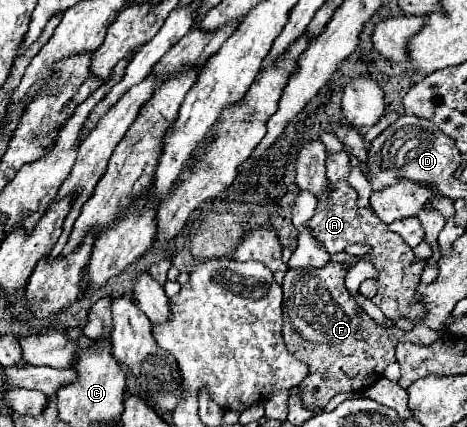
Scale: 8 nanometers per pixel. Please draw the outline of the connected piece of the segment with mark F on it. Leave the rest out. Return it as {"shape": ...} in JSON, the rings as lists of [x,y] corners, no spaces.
{"shape":[[[358,260],[344,262],[344,264],[342,262],[328,262],[328,266],[322,266],[322,268],[316,268],[316,270],[290,268],[286,272],[284,282],[282,282],[282,290],[284,290],[284,302],[282,302],[284,326],[282,326],[282,336],[284,336],[286,348],[290,350],[290,354],[310,366],[310,376],[300,384],[302,404],[308,410],[324,408],[328,404],[328,400],[332,396],[336,396],[338,392],[360,394],[368,386],[378,382],[382,378],[384,368],[396,360],[394,358],[394,348],[396,348],[398,341],[410,341],[414,344],[427,346],[449,334],[447,330],[436,332],[424,324],[415,324],[410,332],[405,333],[398,328],[386,328],[386,326],[378,324],[374,318],[370,318],[364,312],[364,308],[352,296],[348,296],[350,292],[344,286],[344,276],[350,270],[350,266],[356,264],[356,262]]]}

